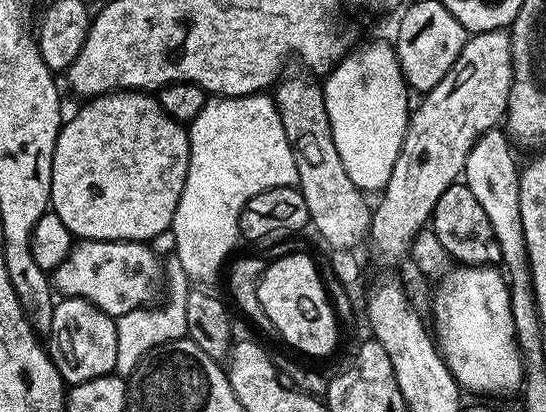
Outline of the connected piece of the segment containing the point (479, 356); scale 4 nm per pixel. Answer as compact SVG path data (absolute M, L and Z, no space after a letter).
M464 265L450 270L437 287L434 297L434 337L456 383L465 392L517 392L523 384L526 368L516 344L509 303L511 291L508 290L505 276L493 266Z

